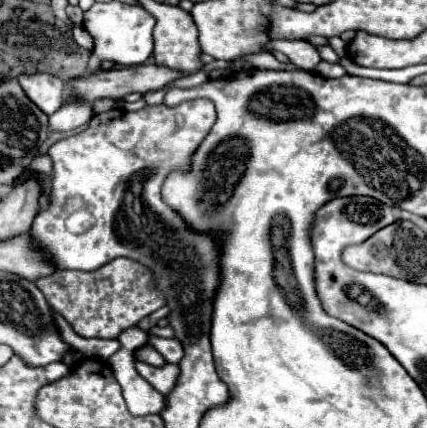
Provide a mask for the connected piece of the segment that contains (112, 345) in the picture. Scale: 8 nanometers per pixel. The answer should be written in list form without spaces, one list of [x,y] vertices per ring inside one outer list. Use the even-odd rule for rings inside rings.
[[[52,312],[54,314],[54,322],[56,322],[56,328],[58,328],[58,334],[60,338],[72,346],[74,350],[82,352],[86,358],[102,358],[102,360],[108,360],[114,352],[120,350],[120,342],[118,340],[98,340],[98,338],[82,338],[78,334],[74,334],[72,326],[66,322],[66,318],[62,318],[62,314],[58,312]]]

